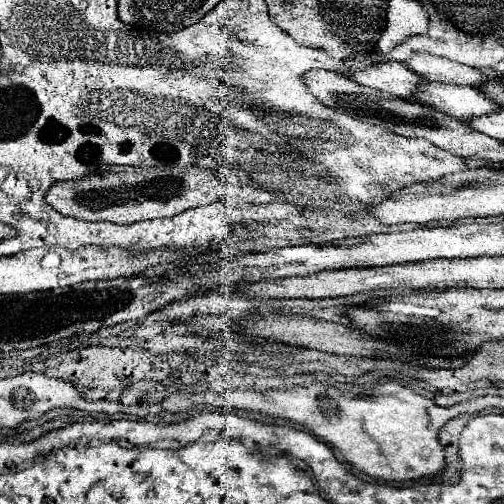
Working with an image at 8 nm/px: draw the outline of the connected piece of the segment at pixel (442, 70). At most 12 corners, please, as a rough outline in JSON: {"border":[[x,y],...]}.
{"border":[[414,52],[408,70],[438,82],[478,86],[488,76],[448,58]]}

